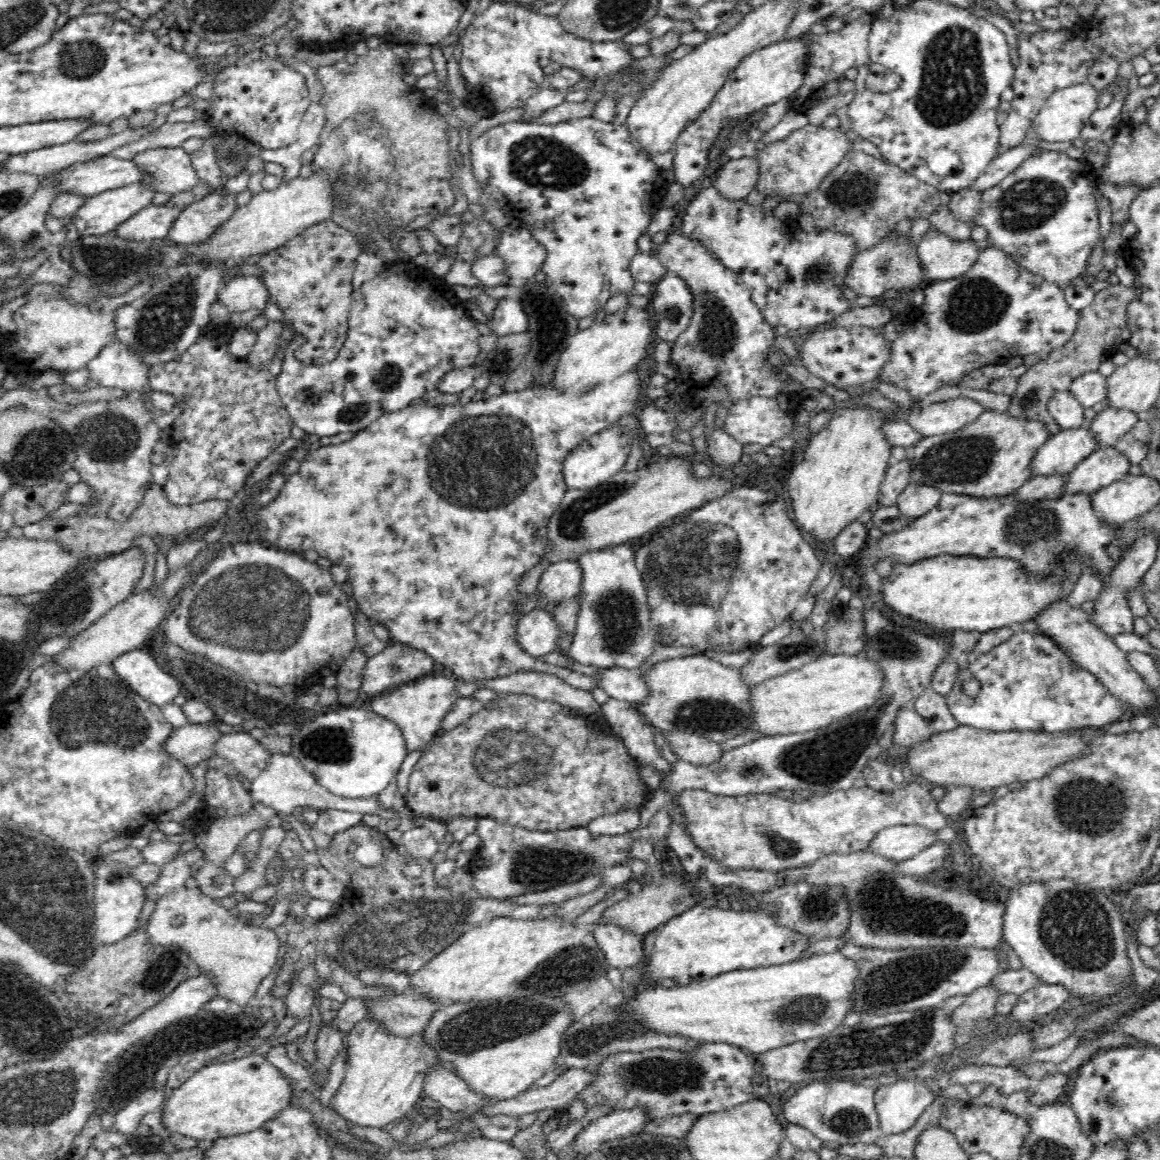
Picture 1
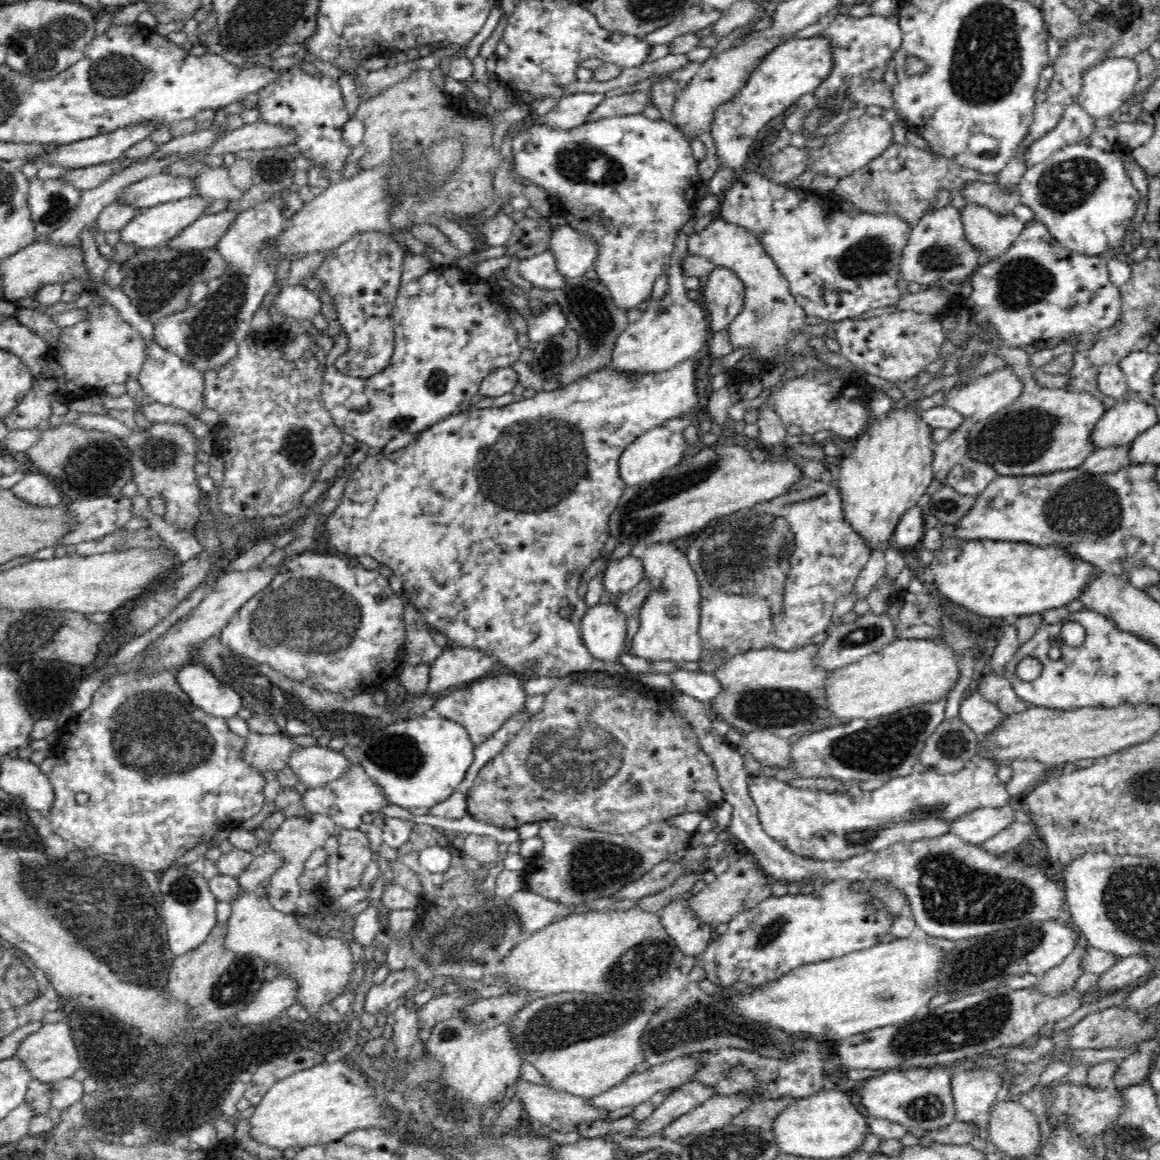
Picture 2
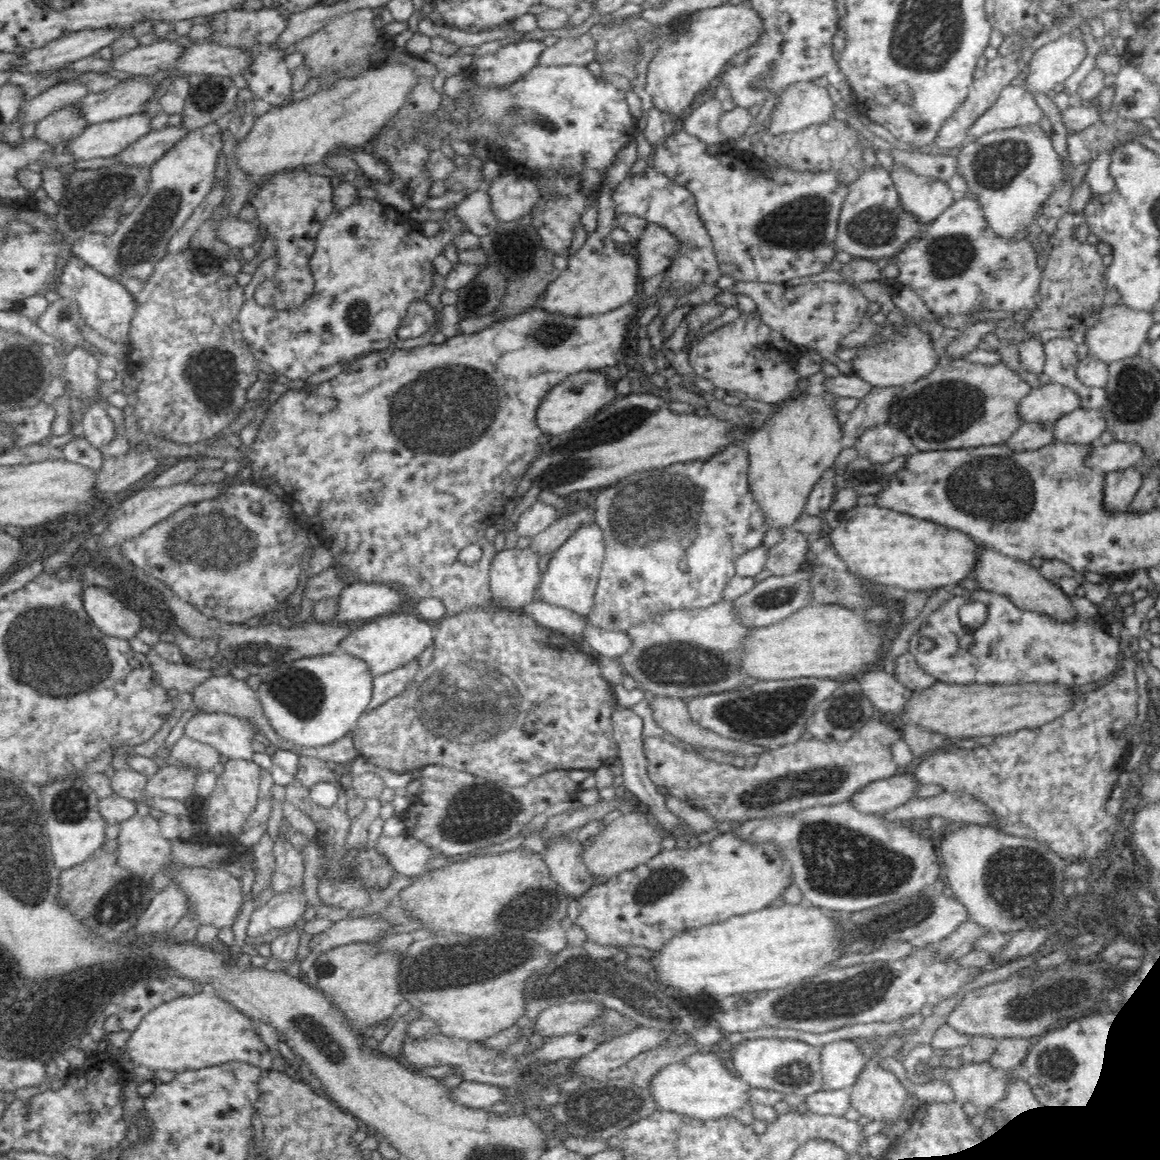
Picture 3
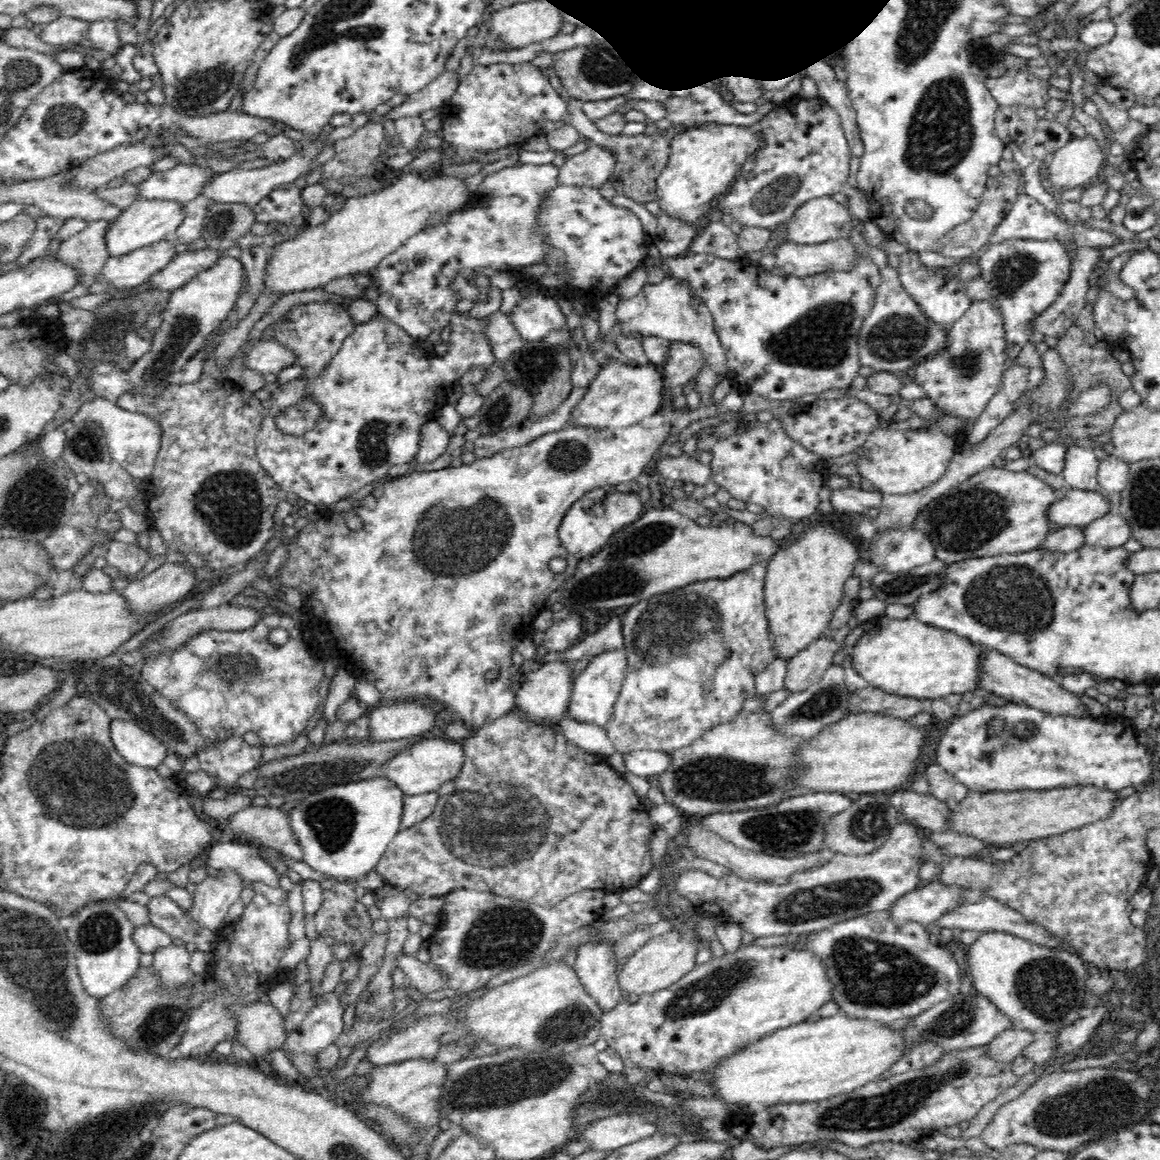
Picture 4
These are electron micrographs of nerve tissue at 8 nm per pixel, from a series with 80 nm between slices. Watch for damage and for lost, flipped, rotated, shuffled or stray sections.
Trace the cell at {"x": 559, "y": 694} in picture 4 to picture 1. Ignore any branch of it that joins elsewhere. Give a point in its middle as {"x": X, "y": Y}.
{"x": 537, "y": 633}

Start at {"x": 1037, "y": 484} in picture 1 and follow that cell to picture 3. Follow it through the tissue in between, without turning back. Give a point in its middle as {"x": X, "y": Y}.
{"x": 1033, "y": 435}

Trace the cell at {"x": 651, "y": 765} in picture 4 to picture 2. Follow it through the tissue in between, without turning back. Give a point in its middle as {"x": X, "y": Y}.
{"x": 705, "y": 687}

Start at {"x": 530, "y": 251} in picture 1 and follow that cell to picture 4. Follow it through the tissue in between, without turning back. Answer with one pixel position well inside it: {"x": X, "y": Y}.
{"x": 537, "y": 315}

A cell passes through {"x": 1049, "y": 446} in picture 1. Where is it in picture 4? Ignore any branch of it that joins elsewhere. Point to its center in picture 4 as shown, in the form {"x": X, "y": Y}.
{"x": 1079, "y": 508}

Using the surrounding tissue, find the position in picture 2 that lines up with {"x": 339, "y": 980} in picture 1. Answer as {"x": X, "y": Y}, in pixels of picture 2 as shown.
{"x": 408, "y": 986}

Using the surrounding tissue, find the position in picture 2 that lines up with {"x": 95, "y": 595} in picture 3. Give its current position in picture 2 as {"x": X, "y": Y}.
{"x": 197, "y": 675}

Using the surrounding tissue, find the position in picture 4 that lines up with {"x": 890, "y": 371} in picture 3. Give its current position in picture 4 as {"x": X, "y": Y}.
{"x": 906, "y": 483}

